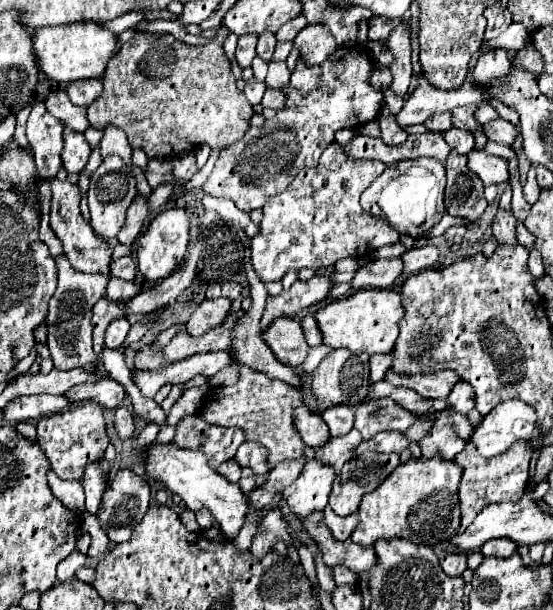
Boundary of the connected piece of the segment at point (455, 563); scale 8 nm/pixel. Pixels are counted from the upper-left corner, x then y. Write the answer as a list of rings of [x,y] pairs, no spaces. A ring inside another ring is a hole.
[[[440,555],[440,565],[450,577],[460,577],[467,569],[466,555]]]

